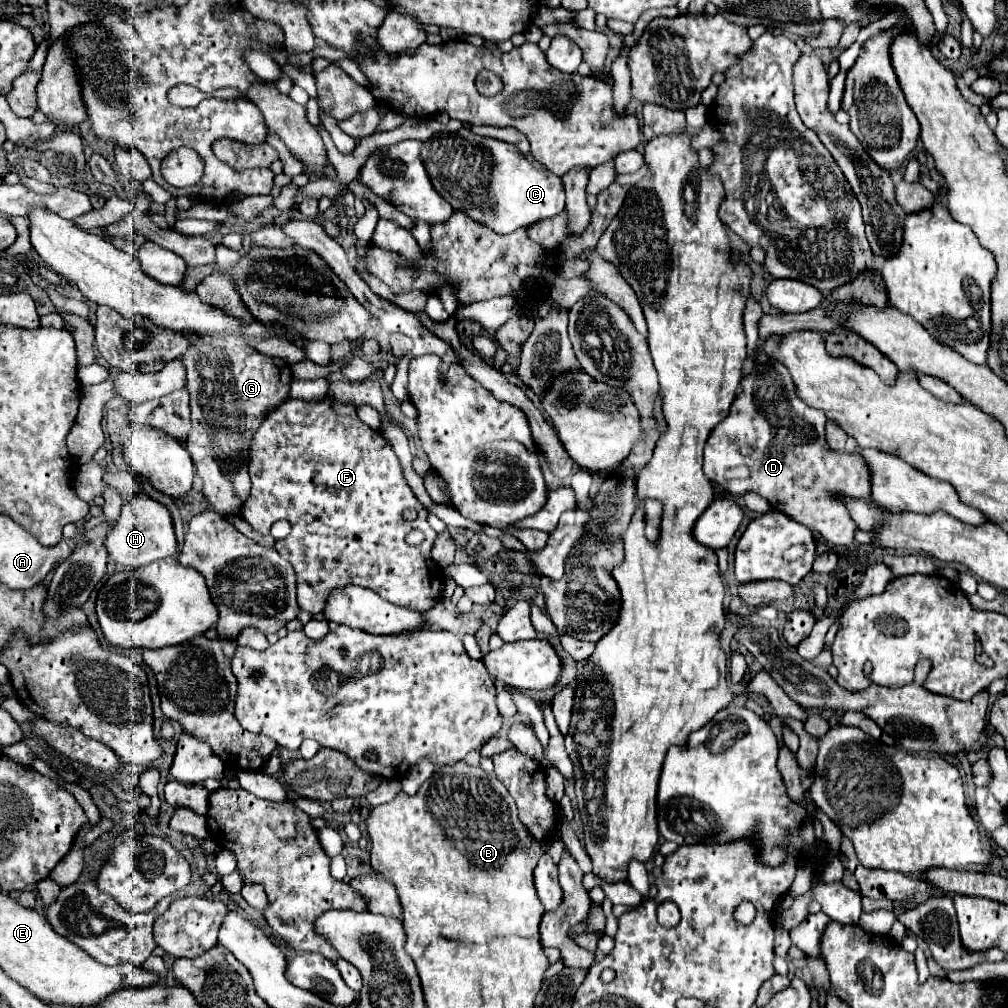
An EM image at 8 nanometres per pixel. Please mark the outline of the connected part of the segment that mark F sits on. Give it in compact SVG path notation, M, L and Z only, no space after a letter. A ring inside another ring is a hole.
M325 396L317 402L291 400L277 406L253 438L249 474L253 488L251 496L245 500L243 518L253 526L253 530L267 534L271 524L277 520L287 520L291 524L291 534L285 540L279 540L275 548L297 572L297 602L301 610L321 614L331 590L345 588L349 584L371 588L383 600L419 612L431 610L441 600L445 576L431 558L435 530L427 524L427 508L409 488L391 444L379 430L371 430L357 418L353 404ZM405 508L417 510L419 516L415 522L405 522L401 518ZM413 528L421 528L425 532L427 540L419 546L405 544L405 534Z

